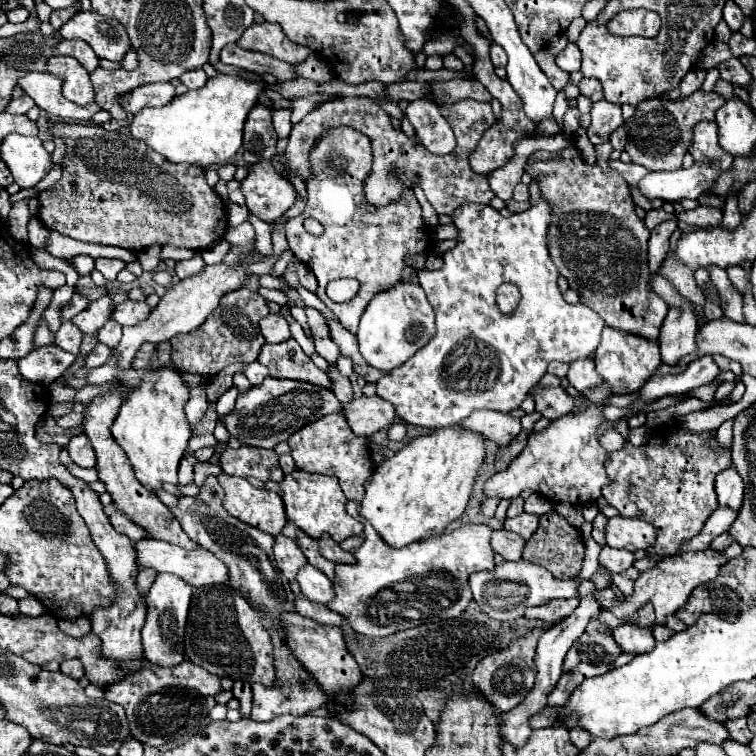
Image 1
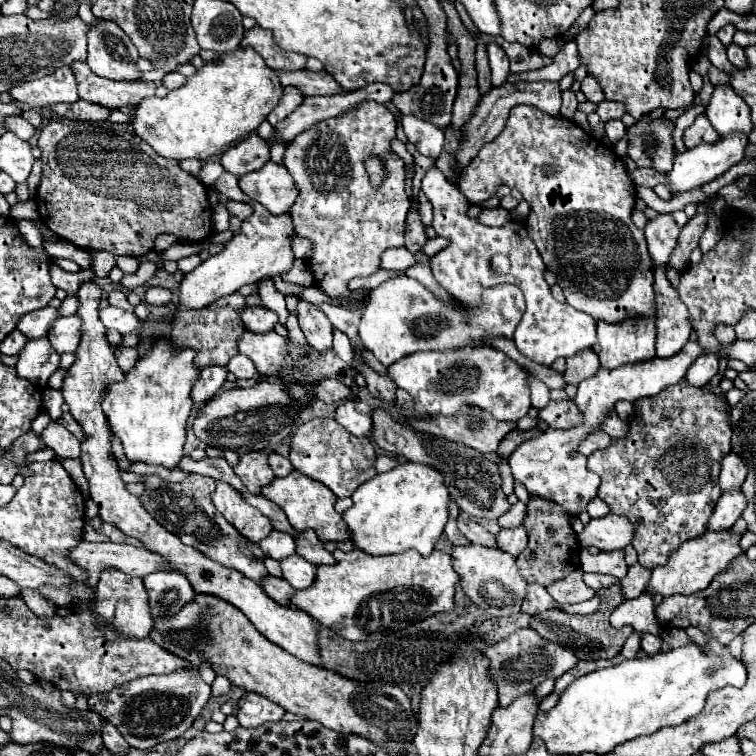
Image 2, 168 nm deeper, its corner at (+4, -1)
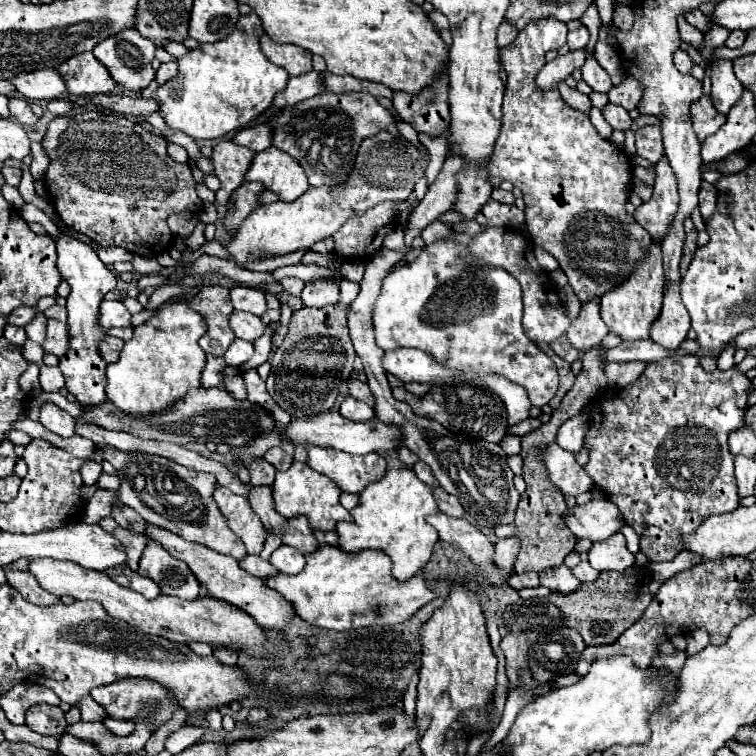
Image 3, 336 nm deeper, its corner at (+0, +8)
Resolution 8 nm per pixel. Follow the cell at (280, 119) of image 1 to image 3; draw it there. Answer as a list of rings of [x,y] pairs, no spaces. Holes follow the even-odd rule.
[[[310,72],[308,76],[304,74],[302,78],[290,78],[288,86],[276,94],[274,98],[274,106],[276,108],[284,108],[290,104],[298,104],[306,98],[312,98],[316,94],[320,94],[324,90],[322,84],[322,72]]]

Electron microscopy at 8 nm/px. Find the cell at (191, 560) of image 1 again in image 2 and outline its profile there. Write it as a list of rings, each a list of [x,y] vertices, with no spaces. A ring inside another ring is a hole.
[[[80,543],[76,551],[70,551],[70,557],[88,571],[88,587],[94,589],[98,583],[98,575],[106,567],[116,567],[130,577],[146,577],[156,571],[178,571],[174,563],[170,563],[160,553],[150,549],[134,547],[134,545],[116,545],[116,543]]]

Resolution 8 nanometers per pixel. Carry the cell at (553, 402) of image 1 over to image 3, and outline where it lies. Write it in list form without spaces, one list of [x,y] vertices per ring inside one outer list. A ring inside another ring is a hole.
[[[586,412],[576,414],[574,418],[566,420],[560,426],[558,436],[556,436],[556,444],[572,454],[578,454],[584,446],[584,434],[586,434],[588,426],[590,426],[590,416]]]

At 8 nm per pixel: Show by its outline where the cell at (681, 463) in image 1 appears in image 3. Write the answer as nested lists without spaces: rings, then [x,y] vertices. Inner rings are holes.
[[[682,356],[648,362],[634,384],[614,392],[608,388],[584,406],[584,410],[590,412],[590,430],[584,442],[590,460],[584,470],[606,498],[620,508],[624,522],[632,526],[640,538],[640,552],[646,554],[650,562],[672,560],[682,552],[680,538],[684,534],[692,534],[708,516],[732,512],[740,506],[734,458],[726,440],[730,432],[744,426],[748,392],[752,392],[752,382],[744,372],[736,368],[706,372],[696,356]]]

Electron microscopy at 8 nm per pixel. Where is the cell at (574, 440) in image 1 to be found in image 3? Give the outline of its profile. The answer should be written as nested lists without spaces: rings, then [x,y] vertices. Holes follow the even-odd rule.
[[[552,444],[548,450],[544,450],[544,462],[550,472],[550,480],[566,496],[578,496],[582,492],[588,492],[594,484],[584,468],[576,462],[574,454],[562,450],[558,444]]]

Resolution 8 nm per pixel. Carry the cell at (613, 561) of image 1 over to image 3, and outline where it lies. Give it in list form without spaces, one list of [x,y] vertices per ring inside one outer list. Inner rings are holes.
[[[620,532],[612,534],[604,542],[594,542],[588,552],[588,562],[594,570],[626,570],[634,564],[634,554],[626,548],[626,540]]]

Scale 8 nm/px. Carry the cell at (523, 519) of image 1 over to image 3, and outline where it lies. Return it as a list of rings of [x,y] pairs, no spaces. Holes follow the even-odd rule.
[[[506,538],[506,540],[498,540],[494,546],[496,554],[494,554],[494,564],[498,568],[504,570],[512,570],[514,562],[516,562],[516,554],[520,550],[518,546],[518,538]]]

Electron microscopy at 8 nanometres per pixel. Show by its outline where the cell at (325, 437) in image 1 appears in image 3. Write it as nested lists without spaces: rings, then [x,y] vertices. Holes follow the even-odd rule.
[[[308,448],[308,464],[334,480],[340,490],[360,494],[368,484],[386,474],[386,460],[380,454],[342,454],[340,450]]]

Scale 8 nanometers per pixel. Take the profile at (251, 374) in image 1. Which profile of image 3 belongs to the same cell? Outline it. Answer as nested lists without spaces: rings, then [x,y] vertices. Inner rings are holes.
[[[236,338],[236,340],[230,344],[230,348],[226,350],[224,360],[226,360],[226,364],[230,364],[230,366],[242,366],[244,362],[248,362],[248,360],[252,358],[252,354],[254,354],[252,344]]]

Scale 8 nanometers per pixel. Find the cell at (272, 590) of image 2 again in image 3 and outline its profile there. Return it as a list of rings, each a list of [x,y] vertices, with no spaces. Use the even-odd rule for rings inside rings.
[[[244,556],[238,562],[238,566],[258,578],[268,578],[270,574],[278,574],[278,570],[274,570],[274,566],[270,566],[270,562],[262,560],[260,556]]]

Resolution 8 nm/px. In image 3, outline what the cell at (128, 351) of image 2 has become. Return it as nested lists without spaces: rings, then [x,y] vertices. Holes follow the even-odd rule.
[[[106,336],[106,338],[100,342],[98,352],[100,352],[100,356],[104,358],[104,362],[112,364],[112,362],[116,362],[116,360],[118,360],[122,346],[124,346],[124,342],[122,342],[122,340],[112,338],[112,336]]]

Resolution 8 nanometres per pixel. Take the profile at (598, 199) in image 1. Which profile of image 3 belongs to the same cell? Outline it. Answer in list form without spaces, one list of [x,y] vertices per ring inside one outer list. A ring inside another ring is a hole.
[[[552,16],[542,18],[530,22],[526,30],[520,30],[518,38],[510,46],[500,50],[500,62],[508,74],[508,80],[502,102],[502,132],[488,160],[488,172],[494,188],[502,180],[508,180],[522,190],[522,198],[526,202],[526,226],[534,242],[558,260],[580,302],[588,302],[590,298],[602,296],[624,282],[630,270],[634,270],[636,262],[646,254],[644,250],[650,248],[652,238],[624,210],[632,188],[632,164],[628,154],[610,140],[600,138],[596,128],[590,124],[588,114],[570,108],[562,100],[558,88],[540,90],[536,84],[536,74],[546,64],[544,54],[548,50],[558,50],[560,44],[566,44],[566,32],[568,28],[564,22],[558,22]]]

